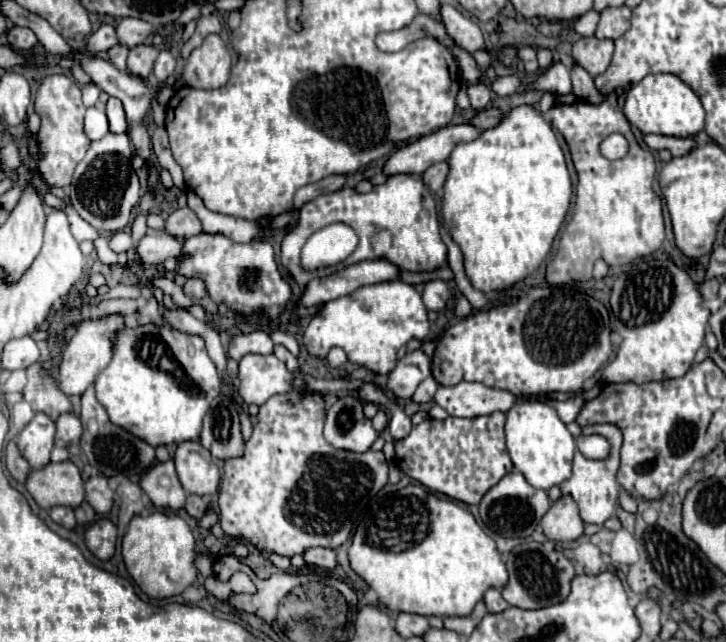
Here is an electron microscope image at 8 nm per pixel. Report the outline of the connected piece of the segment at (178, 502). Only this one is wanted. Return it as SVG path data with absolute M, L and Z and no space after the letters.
M168 460L166 464L156 462L140 480L140 488L148 494L156 508L182 510L188 496L176 478L172 460Z

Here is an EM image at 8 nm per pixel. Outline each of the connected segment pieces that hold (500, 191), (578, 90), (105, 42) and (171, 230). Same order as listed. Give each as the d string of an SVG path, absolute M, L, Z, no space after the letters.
M532 106L512 108L496 128L484 130L470 144L456 146L448 164L450 174L444 184L442 220L446 220L454 242L464 254L464 266L472 286L482 292L504 290L536 272L552 250L572 196L564 154L550 124Z
M576 64L570 74L572 74L572 86L574 86L572 92L576 94L578 100L584 100L588 104L600 104L600 102L604 102L604 98L608 98L606 94L596 90L594 78L582 66Z
M102 24L96 32L90 34L88 42L86 42L86 48L90 54L98 54L98 52L108 52L110 48L118 46L118 36L116 36L116 30L110 26L110 24Z
M178 208L176 212L172 212L166 220L166 232L184 240L188 236L200 234L202 232L202 224L196 218L196 214L190 208Z

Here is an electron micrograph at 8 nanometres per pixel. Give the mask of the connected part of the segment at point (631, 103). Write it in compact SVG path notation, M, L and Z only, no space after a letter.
M650 74L632 84L624 102L624 116L642 134L666 134L688 138L704 128L704 108L700 98L674 74Z

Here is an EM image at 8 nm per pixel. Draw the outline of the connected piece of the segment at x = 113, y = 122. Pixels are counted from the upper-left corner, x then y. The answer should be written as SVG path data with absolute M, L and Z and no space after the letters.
M110 98L110 100L108 100L106 114L108 114L108 122L110 122L110 132L114 132L114 134L124 134L124 132L128 132L126 114L124 114L122 102L120 102L118 98Z

